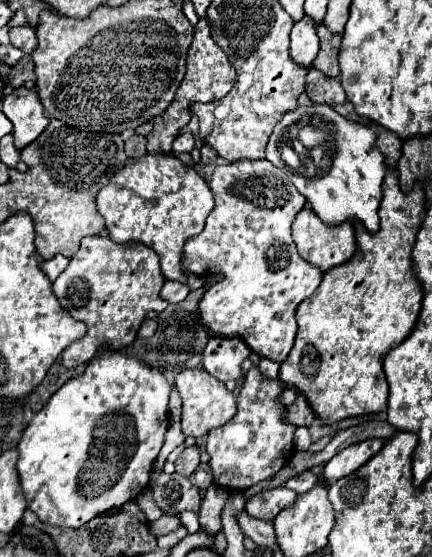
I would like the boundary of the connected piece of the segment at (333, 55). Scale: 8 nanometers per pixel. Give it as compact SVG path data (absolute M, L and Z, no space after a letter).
M323 24L317 26L317 36L321 40L321 48L319 54L313 62L313 68L317 68L319 72L323 72L325 76L337 76L339 74L339 46L341 46L341 36L339 34L331 34Z

